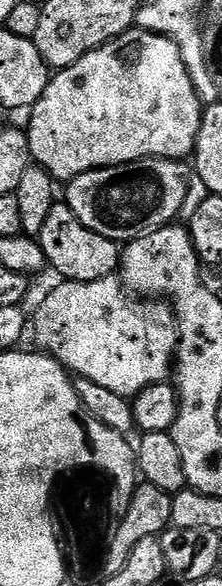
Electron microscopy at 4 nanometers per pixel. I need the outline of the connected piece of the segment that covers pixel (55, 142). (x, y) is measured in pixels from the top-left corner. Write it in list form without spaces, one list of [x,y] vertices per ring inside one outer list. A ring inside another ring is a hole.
[[[132,27],[52,76],[45,95],[29,113],[31,125],[26,126],[26,131],[31,160],[46,169],[56,182],[66,183],[82,173],[110,165],[129,165],[142,157],[187,159],[194,154],[204,108],[175,38]]]

